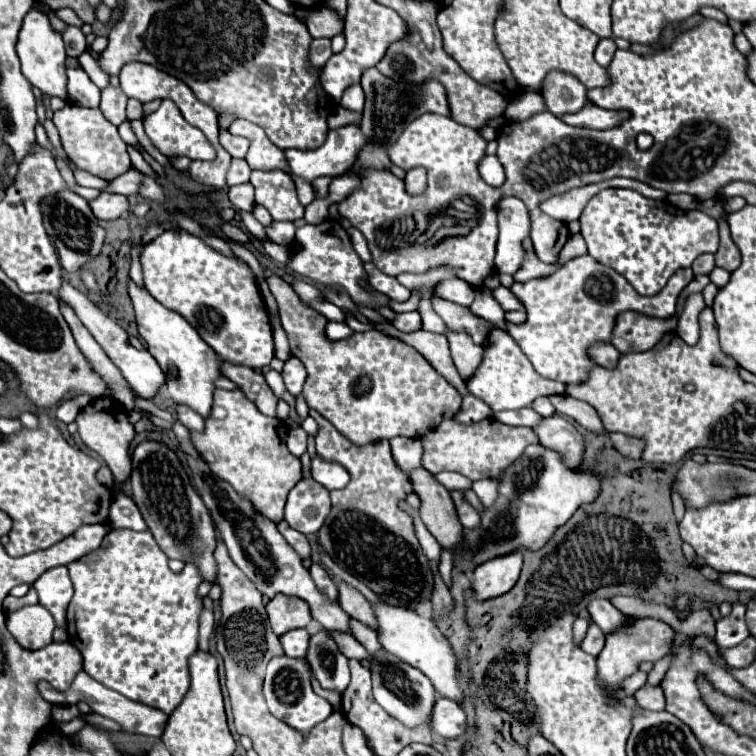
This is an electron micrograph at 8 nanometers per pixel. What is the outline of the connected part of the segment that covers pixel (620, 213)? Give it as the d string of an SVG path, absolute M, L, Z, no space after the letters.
M630 189L600 191L584 207L580 225L588 255L624 275L646 297L660 293L670 275L682 267L690 267L698 255L716 253L720 243L718 223L706 213L698 209L682 211L668 201L646 199Z

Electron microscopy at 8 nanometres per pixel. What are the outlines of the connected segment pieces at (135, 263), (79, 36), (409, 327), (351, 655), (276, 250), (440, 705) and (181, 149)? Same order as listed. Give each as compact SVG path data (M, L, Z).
M132 249L132 267L130 267L130 279L132 279L136 285L144 287L144 283L142 283L142 269L140 269L140 261L138 261L138 249Z
M66 27L62 37L69 57L78 58L87 49L86 36L79 27Z
M412 311L412 313L402 313L398 315L392 325L398 329L398 331L404 331L404 333L412 333L414 329L420 329L422 327L422 319L420 319L420 313L418 311Z
M332 633L332 635L334 635L334 639L336 639L338 649L340 649L348 659L358 659L358 661L362 661L362 659L368 657L368 653L364 651L364 647L362 647L354 637L350 637L350 635L336 635L336 633Z
M264 239L262 245L264 245L266 253L268 253L274 261L278 261L278 263L286 263L286 261L290 259L290 249L288 249L288 247L280 247L280 245L276 245L276 243L270 241L270 239Z
M438 697L432 715L432 729L446 739L462 737L468 729L464 709L458 703L452 703L450 699Z
M164 99L160 107L142 119L144 131L152 145L166 157L190 157L210 161L216 157L214 147L206 135L194 125L186 123L176 103Z

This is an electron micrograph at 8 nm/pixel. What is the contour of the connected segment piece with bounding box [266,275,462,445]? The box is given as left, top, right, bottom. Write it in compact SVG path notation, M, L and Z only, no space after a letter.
M270 275L266 281L268 281L272 295L278 301L282 327L290 339L290 351L294 357L298 357L304 363L308 371L308 379L304 383L302 397L306 399L308 407L324 415L352 443L368 445L368 443L374 443L380 439L392 439L398 435L418 439L424 433L436 429L444 419L450 419L452 415L456 415L462 403L460 393L440 373L436 373L436 369L414 347L398 339L392 339L376 329L354 333L348 339L330 341L324 335L324 327L328 319L320 315L318 311L314 311L312 307L308 307L304 301L300 301L298 293L292 289L290 283L286 283L278 275Z

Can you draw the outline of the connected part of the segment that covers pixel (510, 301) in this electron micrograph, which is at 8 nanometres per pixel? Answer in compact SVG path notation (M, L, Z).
M498 287L498 289L494 289L492 293L494 293L496 301L502 305L504 311L510 311L510 309L520 309L520 311L524 311L524 309L526 309L524 303L520 303L520 299L518 299L508 287Z

